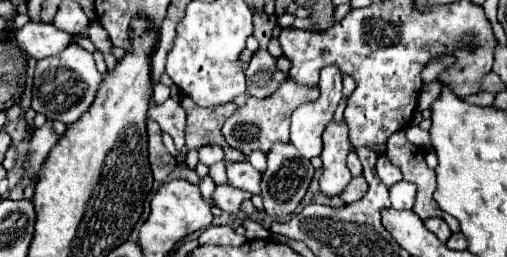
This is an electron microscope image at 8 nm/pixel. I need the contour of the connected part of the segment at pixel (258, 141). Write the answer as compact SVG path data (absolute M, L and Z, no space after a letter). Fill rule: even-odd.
M292 79L284 81L282 87L266 97L266 99L256 99L256 97L248 97L246 105L244 107L238 107L238 111L226 119L224 127L222 127L222 135L226 137L228 145L242 151L246 157L252 153L252 151L262 151L262 153L268 153L270 147L274 143L290 143L290 115L296 107L300 107L302 103L310 103L318 97L318 89L314 87L304 87L304 85L298 85L294 83Z

